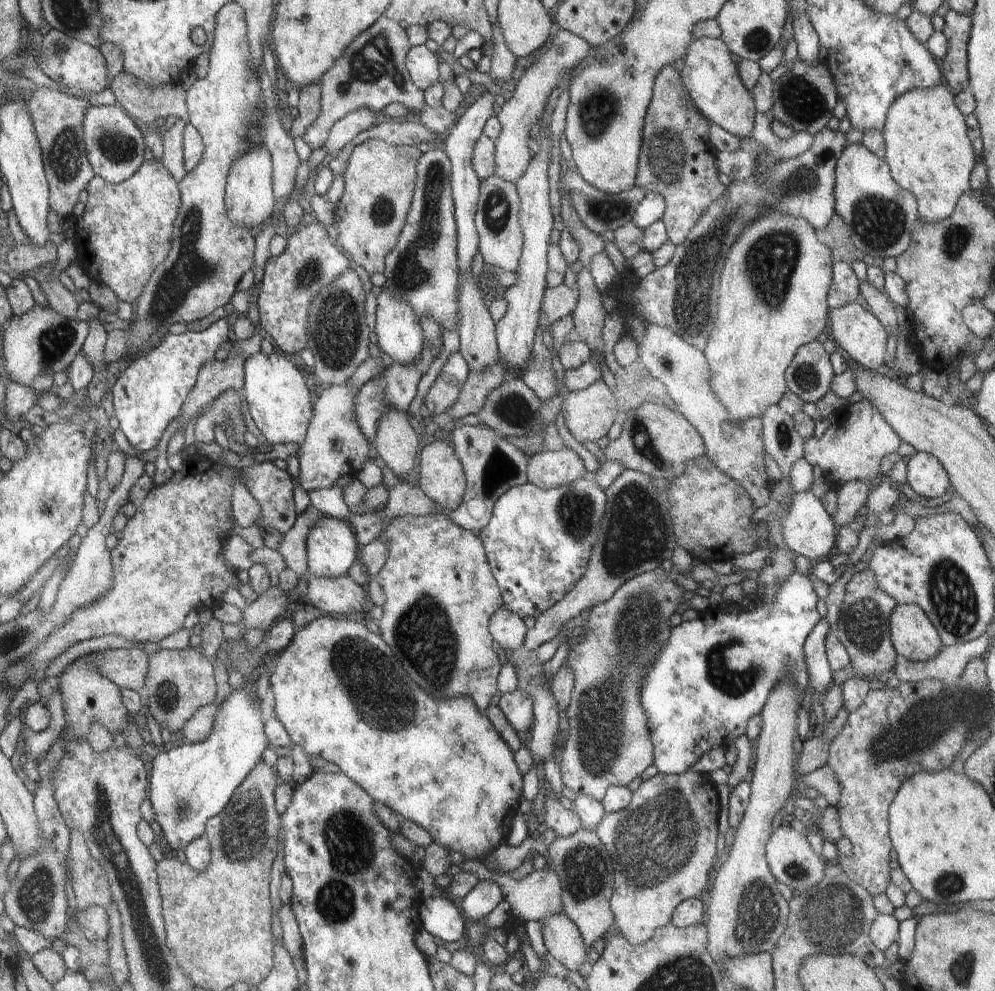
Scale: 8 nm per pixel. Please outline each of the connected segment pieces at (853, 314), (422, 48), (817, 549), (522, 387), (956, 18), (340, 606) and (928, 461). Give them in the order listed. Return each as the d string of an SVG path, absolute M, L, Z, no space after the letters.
M850 302L846 306L831 309L830 322L832 322L831 338L840 346L847 356L858 364L867 368L880 368L886 360L887 332L883 324L874 316L873 312L866 310L860 303Z
M426 45L411 46L407 54L407 69L412 82L425 92L439 81L440 58Z
M804 491L792 496L792 502L788 504L786 512L780 518L780 526L782 526L784 544L790 548L791 552L805 556L811 561L820 561L820 558L826 557L835 544L836 524L822 506L821 500L812 491Z
M522 378L503 382L486 396L486 402L482 410L478 412L478 420L486 424L492 430L504 436L532 436L538 432L544 432L547 427L542 420L539 408L543 402L526 386Z
M950 10L943 17L942 32L948 38L948 52L939 61L943 78L955 90L969 90L967 46L972 26L971 15Z
M349 575L338 578L308 576L306 601L329 616L337 613L345 618L350 614L364 613L362 606L366 597L367 591Z
M917 451L906 461L907 483L918 495L926 498L940 497L951 486L947 472L933 454Z

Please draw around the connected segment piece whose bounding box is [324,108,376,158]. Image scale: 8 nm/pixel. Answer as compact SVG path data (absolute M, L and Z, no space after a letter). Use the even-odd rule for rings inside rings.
M360 108L360 110L354 110L344 118L337 120L332 125L326 144L324 144L328 154L327 157L335 157L360 132L372 128L376 123L375 113L370 112L368 108Z

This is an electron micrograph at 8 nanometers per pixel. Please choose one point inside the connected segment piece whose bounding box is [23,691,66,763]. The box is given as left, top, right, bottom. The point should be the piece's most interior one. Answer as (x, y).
(36, 745)

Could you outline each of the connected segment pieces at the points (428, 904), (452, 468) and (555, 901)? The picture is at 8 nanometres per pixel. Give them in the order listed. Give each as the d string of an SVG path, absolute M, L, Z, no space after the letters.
M439 893L423 899L418 908L418 915L421 928L446 942L458 942L466 932L462 919L464 914L451 900L440 896Z
M437 436L420 452L418 482L426 499L451 512L462 504L466 490L464 468L449 441Z
M479 859L464 861L460 864L461 870L474 874L479 881L492 881L500 886L502 890L503 899L508 902L511 908L512 916L524 923L530 921L544 920L550 914L558 914L562 912L562 899L561 899L561 884L556 872L551 866L544 869L534 870L522 878L522 880L514 880L510 876L504 876L487 869Z

